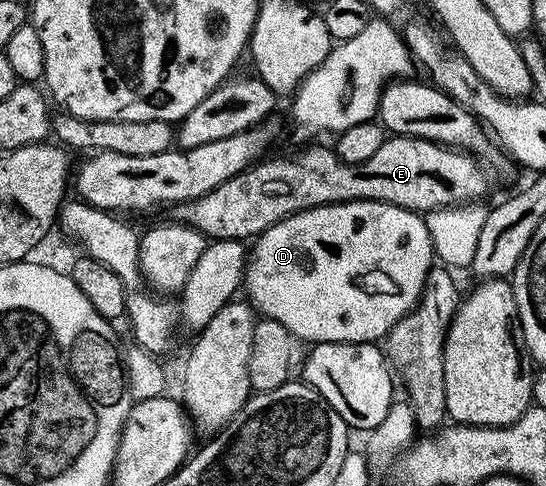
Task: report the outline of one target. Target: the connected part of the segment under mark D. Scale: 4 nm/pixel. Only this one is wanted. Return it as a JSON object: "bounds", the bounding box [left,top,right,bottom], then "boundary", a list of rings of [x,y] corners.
{"bounds":[242,202,434,344],"boundary":[[[339,202],[291,214],[286,220],[266,228],[266,232],[262,232],[260,237],[251,243],[248,260],[244,267],[242,290],[243,293],[248,293],[246,298],[253,311],[259,312],[270,320],[278,320],[278,324],[282,324],[282,328],[290,331],[293,339],[300,341],[301,338],[302,341],[308,342],[307,344],[317,342],[370,342],[376,344],[387,339],[388,333],[394,326],[416,307],[428,271],[432,269],[433,265],[434,251],[428,224],[417,211],[407,210],[401,206],[392,206],[388,202]]]}

